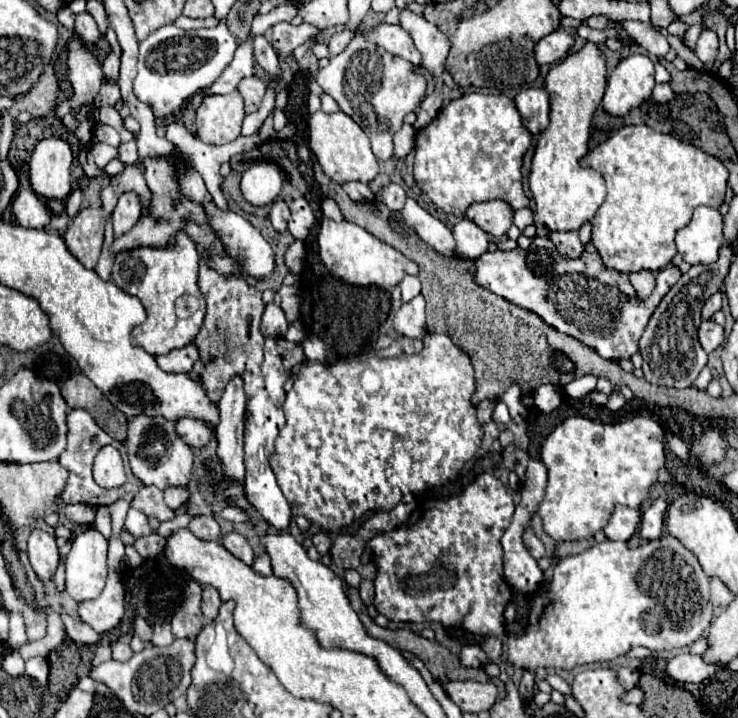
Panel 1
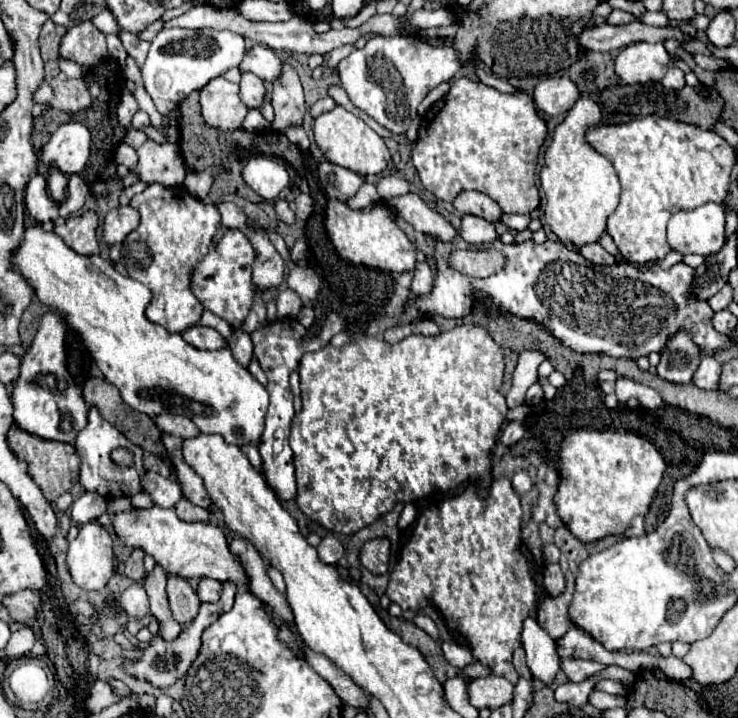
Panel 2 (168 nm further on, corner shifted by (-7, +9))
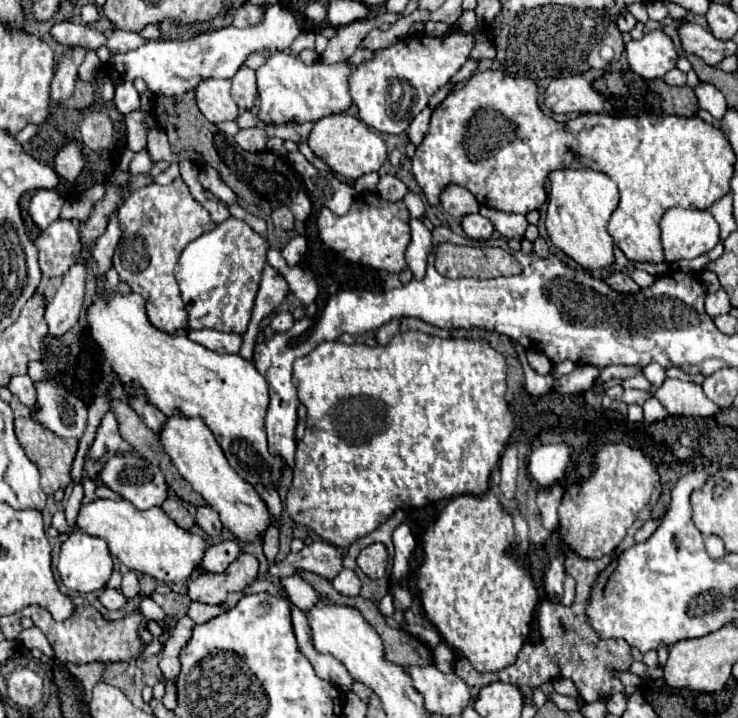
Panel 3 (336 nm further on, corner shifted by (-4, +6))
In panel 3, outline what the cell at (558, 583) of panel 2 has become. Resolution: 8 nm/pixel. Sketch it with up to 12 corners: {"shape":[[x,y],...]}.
{"shape":[[571,575],[563,581],[561,603],[571,605],[575,597],[575,581]]}

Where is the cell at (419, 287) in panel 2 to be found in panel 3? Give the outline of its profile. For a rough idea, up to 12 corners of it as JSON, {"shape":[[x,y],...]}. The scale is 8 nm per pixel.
{"shape":[[409,219],[411,243],[405,259],[415,279],[423,279],[431,251],[431,231]]}

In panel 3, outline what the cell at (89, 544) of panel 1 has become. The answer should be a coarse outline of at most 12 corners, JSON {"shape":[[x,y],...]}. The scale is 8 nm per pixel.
{"shape":[[73,531],[59,575],[79,593],[99,591],[113,573],[107,543]]}

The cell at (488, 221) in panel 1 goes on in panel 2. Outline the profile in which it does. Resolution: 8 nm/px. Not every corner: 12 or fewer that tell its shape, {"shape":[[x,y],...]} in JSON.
{"shape":[[476,190],[454,198],[460,214],[498,222],[504,214],[498,204]]}

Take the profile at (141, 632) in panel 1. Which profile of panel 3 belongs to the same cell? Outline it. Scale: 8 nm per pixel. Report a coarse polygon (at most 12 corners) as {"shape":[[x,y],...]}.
{"shape":[[105,589],[99,601],[109,611],[123,609],[127,597],[119,589]]}

